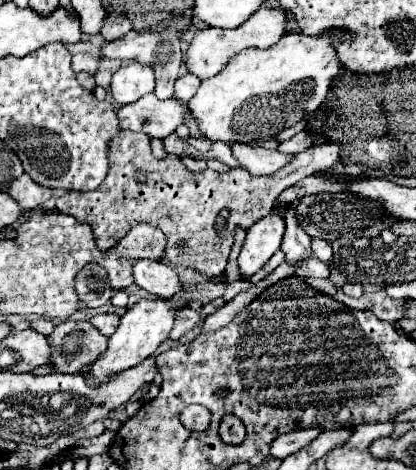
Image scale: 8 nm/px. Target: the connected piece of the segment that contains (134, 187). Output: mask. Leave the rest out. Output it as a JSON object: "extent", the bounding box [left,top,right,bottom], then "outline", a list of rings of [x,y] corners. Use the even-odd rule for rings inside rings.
{"extent":[56,130,340,276],"outline":[[[124,130],[124,134],[116,134],[110,142],[108,152],[110,168],[104,182],[92,192],[66,192],[62,198],[56,200],[56,210],[62,214],[70,214],[84,224],[90,224],[94,242],[98,250],[104,252],[116,246],[116,242],[120,242],[120,238],[127,234],[132,226],[139,223],[152,224],[166,234],[166,250],[174,248],[176,252],[182,252],[180,244],[184,244],[184,248],[192,252],[190,260],[172,262],[174,266],[192,268],[200,274],[216,276],[222,274],[228,264],[236,228],[248,228],[258,218],[270,214],[274,208],[274,200],[284,188],[294,186],[298,180],[318,170],[332,168],[338,162],[340,144],[314,144],[306,152],[296,154],[296,158],[288,166],[270,176],[252,176],[244,168],[234,168],[228,172],[214,172],[208,168],[204,172],[194,174],[180,162],[180,158],[172,154],[164,160],[154,158],[150,152],[150,138],[146,134],[130,130]],[[136,170],[144,170],[148,174],[146,184],[138,184],[132,178]],[[222,208],[230,210],[232,228],[226,228],[222,236],[218,236],[214,222]]]}

